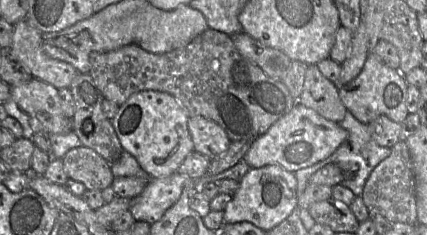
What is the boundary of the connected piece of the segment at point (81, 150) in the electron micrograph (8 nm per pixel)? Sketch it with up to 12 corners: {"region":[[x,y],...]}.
{"region":[[91,147],[62,160],[69,178],[87,190],[112,184],[110,163]]}

